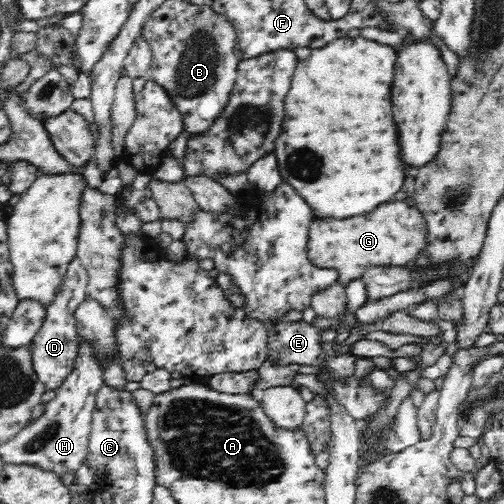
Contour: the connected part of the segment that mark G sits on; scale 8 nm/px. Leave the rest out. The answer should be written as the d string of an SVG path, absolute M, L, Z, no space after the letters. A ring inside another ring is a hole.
M404 202L382 204L370 214L351 218L316 218L309 228L309 240L306 246L307 256L314 266L326 267L338 271L339 281L347 286L351 281L362 278L370 266L408 266L425 250L427 246L426 224L422 214L410 208Z

